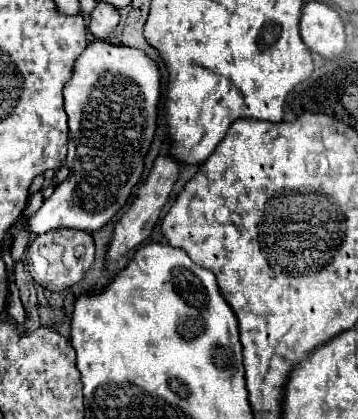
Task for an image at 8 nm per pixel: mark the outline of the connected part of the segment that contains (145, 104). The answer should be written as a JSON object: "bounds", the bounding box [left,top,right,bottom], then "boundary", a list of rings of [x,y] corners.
{"bounds":[24,41,160,235],"boundary":[[[94,41],[84,49],[84,53],[74,63],[70,81],[64,87],[64,109],[70,125],[70,143],[66,157],[70,175],[56,187],[56,191],[48,199],[44,199],[36,215],[26,219],[24,225],[26,233],[38,235],[60,227],[72,227],[92,233],[102,229],[124,207],[132,187],[140,181],[144,155],[154,139],[158,97],[160,97],[158,65],[152,59],[148,59],[140,49],[110,45],[106,41]]]}

